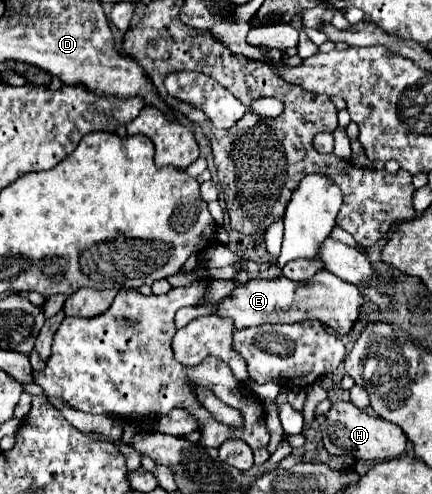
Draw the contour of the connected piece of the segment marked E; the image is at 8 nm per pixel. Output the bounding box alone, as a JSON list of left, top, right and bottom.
[214,270,362,334]

